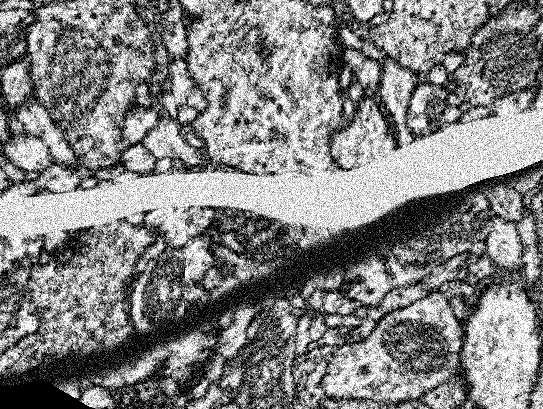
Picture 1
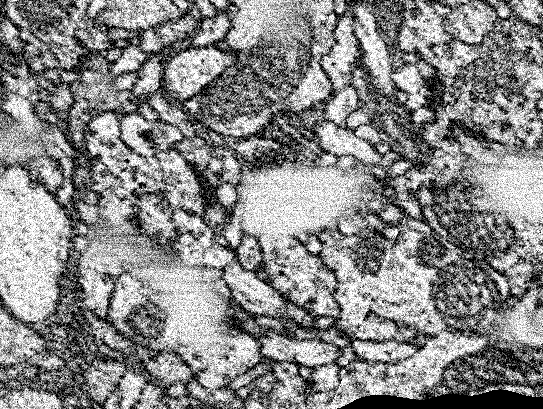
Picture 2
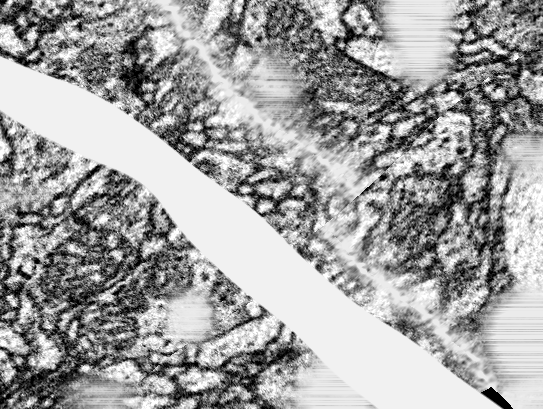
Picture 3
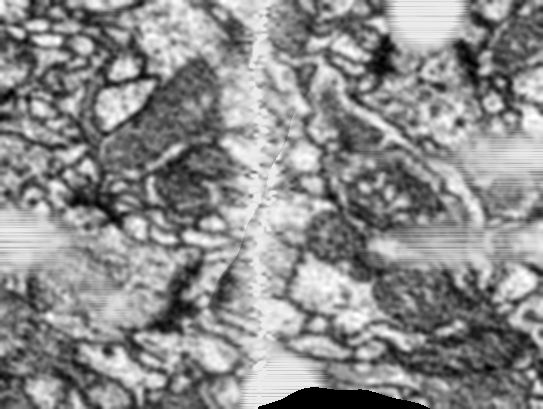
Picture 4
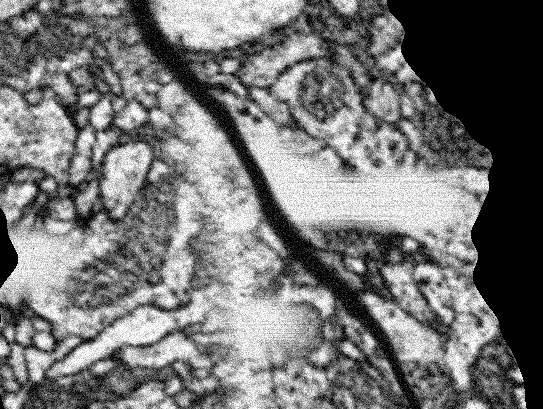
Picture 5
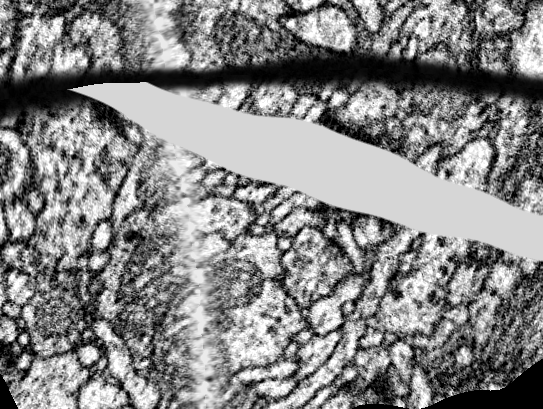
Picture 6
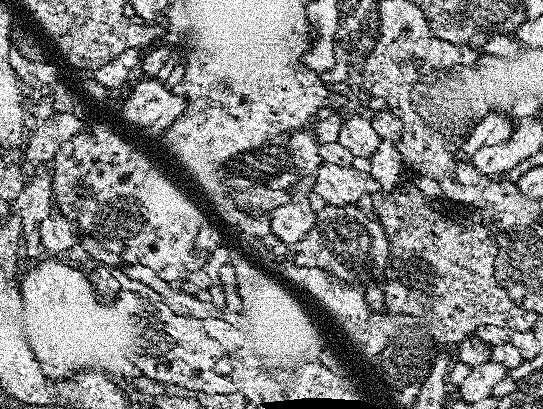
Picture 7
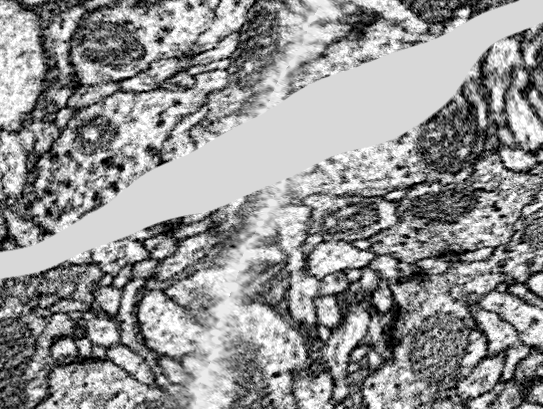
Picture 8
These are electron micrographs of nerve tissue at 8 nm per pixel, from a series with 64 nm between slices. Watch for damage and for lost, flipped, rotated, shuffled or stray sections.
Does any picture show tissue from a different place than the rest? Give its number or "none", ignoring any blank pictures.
none

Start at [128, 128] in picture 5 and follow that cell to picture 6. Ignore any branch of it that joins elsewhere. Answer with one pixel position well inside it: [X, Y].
[367, 8]

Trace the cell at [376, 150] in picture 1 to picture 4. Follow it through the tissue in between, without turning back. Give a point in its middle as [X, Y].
[116, 104]

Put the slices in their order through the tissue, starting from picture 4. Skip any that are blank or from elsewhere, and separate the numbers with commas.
4, 6, 3, 2, 5, 8, 7, 1

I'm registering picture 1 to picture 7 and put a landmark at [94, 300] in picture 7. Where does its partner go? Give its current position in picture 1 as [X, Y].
[470, 315]

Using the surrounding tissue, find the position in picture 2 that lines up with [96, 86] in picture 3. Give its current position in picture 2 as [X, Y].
[489, 84]

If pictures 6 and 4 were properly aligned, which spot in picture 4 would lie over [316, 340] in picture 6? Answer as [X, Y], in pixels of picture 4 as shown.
[294, 332]

